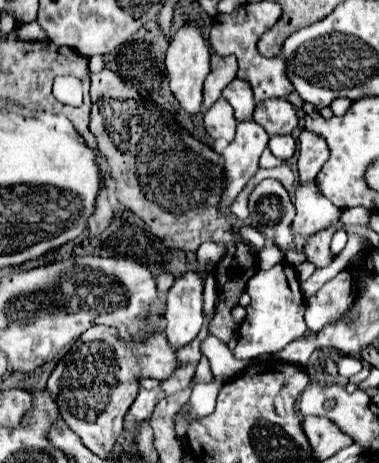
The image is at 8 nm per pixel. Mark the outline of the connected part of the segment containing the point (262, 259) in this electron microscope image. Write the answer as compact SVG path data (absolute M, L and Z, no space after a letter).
M266 246L266 248L262 248L258 252L258 262L260 262L260 268L262 270L268 270L274 264L284 262L284 252L278 246Z

